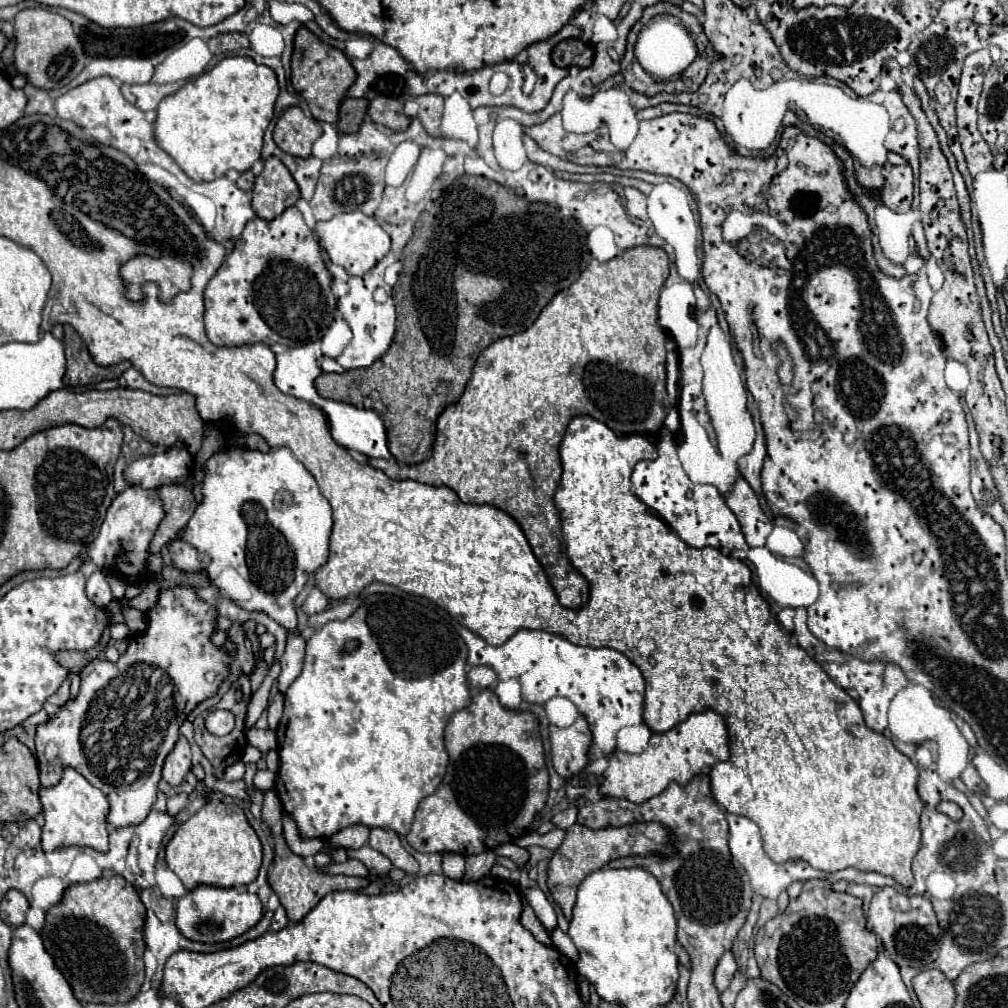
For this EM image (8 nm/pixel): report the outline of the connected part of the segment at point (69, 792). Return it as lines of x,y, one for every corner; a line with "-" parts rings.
65,768
59,784
51,788
39,790
39,800
43,806
43,832
41,832
41,848
45,852
61,848
61,846
89,846
99,852
107,852
107,810
109,802
105,794
91,786
79,772
73,768

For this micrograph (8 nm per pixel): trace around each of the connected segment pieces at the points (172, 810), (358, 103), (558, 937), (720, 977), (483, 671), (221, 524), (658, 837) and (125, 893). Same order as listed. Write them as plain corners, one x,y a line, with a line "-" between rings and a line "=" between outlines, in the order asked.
177,794
177,796
169,798
167,800
167,814
169,816
177,816
185,808
187,802
189,802
189,796
187,794
=
345,98
339,108
339,122
337,122
339,132
345,132
345,134
357,132
361,122
365,120
367,108
369,108
367,98
=
557,928
557,930
553,930
551,940
553,940
553,946
555,946
561,954
565,954
569,960
573,960
573,962
577,962
577,960
579,960
579,952
577,952
575,944
571,942
571,938
569,938
565,932
561,932
559,928
=
727,950
727,952
721,956
721,960
719,960
717,968
715,968
715,986
717,986
719,992
725,992
725,990
729,988
729,984
731,984
735,972
737,972
735,956
733,956
731,950
=
473,666
467,674
467,680
473,688
495,688
499,684
497,674
489,666
=
225,448
207,460
205,470
203,502
181,536
184,560
181,540
171,542
173,564
183,572
207,574
223,596
245,610
271,616
287,630
287,646
277,678
279,690
285,692
301,674
305,656
305,640
297,636
293,602
309,574
327,562
333,526
331,506
319,492
315,478
289,448
277,448
267,454
247,448
=
641,822
641,824
629,824
629,826
621,826
621,828
603,828
603,830
589,830
585,826
573,824
571,828
567,828
563,844
555,850
555,854
549,862
547,886
551,890
553,900
561,906
563,914
569,920
571,918
571,908
575,904
577,886
587,874
599,870
601,866
605,866
613,858
631,856
631,854
647,856
647,854
653,854
653,852
663,852
663,854
673,852
673,848
669,844
669,830
659,826
659,824
=
101,876
91,882
71,884
61,902
53,904
47,910
45,926
41,938
47,954
53,958
55,966
65,972
73,994
81,1002
93,1004
117,1004
133,1000
145,980
143,970
143,904
137,896
137,890
123,876

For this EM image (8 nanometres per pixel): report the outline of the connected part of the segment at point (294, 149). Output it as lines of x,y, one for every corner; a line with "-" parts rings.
291,106
279,118
273,140
283,152
299,158
309,158
311,146
321,136
321,132
323,130
315,118
307,116
299,106

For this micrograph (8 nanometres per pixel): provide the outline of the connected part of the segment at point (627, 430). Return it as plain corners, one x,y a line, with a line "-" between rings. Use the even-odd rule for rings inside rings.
635,246
631,250
625,250
623,254
619,254
617,258
609,260
609,262
599,262
599,260
591,260
589,266
581,272
581,276
577,278
577,282
573,282
567,290
561,290
539,314
539,318
523,332
515,334
515,336
507,336
501,338
497,342
493,342
489,348
485,348
479,358
477,364
473,366
473,374
471,380
467,384
465,391
457,404
451,404
443,410
443,414
437,420
437,438
433,444
433,456
417,466
405,466
403,468
403,478
413,478
417,482
429,484
429,486
447,486
451,490
457,492
457,496
461,498
461,502
465,504
491,504
503,512
507,512
511,518
517,520
517,524
523,528
533,554
537,556
537,560
541,562
543,570
547,572
547,578
551,582
551,586
557,592
559,602
565,608
581,608
589,602
589,584
587,580
571,566
567,554
565,554
565,546
563,546
563,534
561,534
561,518
559,512
553,504
553,494
555,488
559,484
561,478
561,456
559,456
559,444
563,440
563,434
567,430
567,424
571,422
571,418
579,416
579,414
589,414
591,418
597,418
599,422
607,424
611,430
621,432
621,434
641,434
641,432
657,432
663,426
665,420
665,332
663,328
657,324
657,302
659,302
659,290
663,286
663,282
669,276
669,258
665,254
663,248
655,248
655,246

